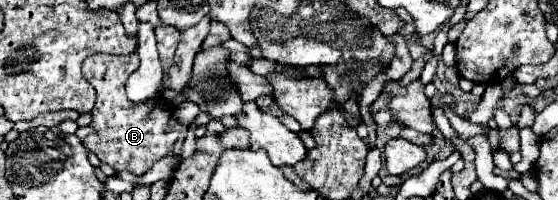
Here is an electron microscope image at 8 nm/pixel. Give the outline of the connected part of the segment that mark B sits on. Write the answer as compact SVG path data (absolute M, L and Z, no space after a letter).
M92 54L84 60L82 74L98 94L96 106L90 112L92 114L90 126L96 132L84 138L84 146L114 170L118 172L128 170L136 176L142 176L154 166L154 162L164 158L180 138L186 136L186 124L174 118L172 104L164 96L158 96L142 104L134 104L126 98L124 82L136 70L138 70L138 54L128 56Z

